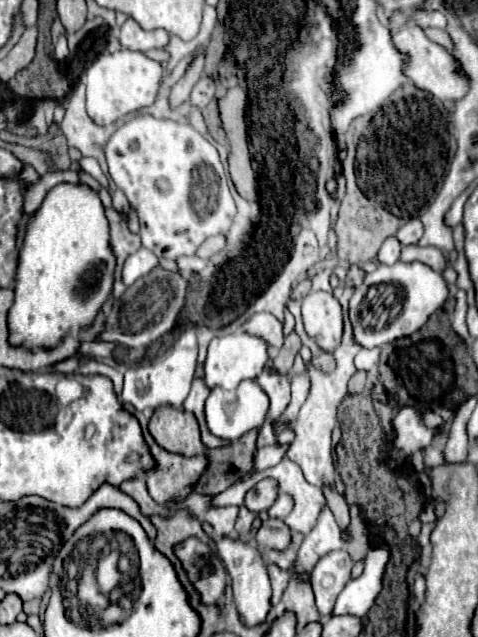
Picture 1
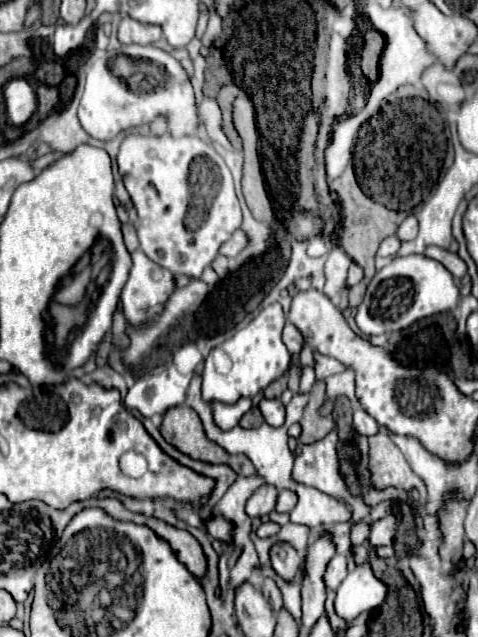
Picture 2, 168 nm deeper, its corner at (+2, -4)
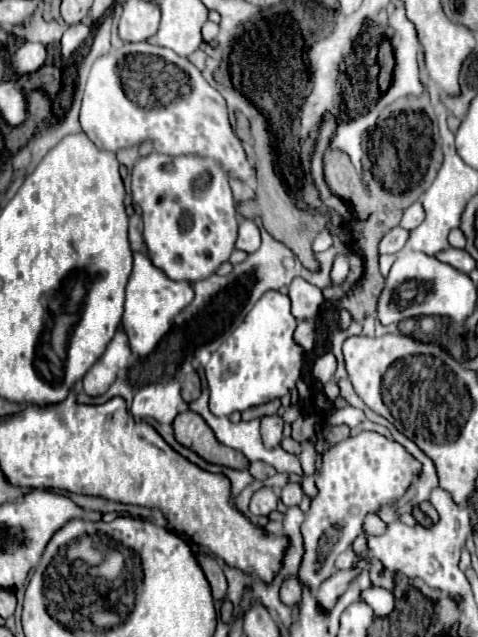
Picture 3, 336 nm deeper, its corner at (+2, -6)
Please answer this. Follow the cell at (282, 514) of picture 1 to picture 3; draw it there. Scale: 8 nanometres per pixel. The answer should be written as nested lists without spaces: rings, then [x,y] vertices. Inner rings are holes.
[[[289,482],[289,484],[281,490],[281,502],[283,502],[285,506],[299,506],[299,504],[301,504],[301,498],[303,498],[301,484]]]

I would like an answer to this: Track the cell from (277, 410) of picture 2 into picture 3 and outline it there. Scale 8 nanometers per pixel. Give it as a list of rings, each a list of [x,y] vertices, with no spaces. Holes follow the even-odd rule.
[[[273,414],[273,416],[263,416],[261,418],[261,436],[267,448],[273,448],[281,442],[281,438],[291,436],[290,424],[285,424],[281,416]]]

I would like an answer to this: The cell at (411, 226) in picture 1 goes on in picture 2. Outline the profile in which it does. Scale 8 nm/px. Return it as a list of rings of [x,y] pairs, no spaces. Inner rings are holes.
[[[409,214],[409,216],[399,224],[397,238],[399,238],[401,242],[405,242],[405,240],[413,240],[413,236],[417,236],[417,218],[415,218],[415,214]]]

